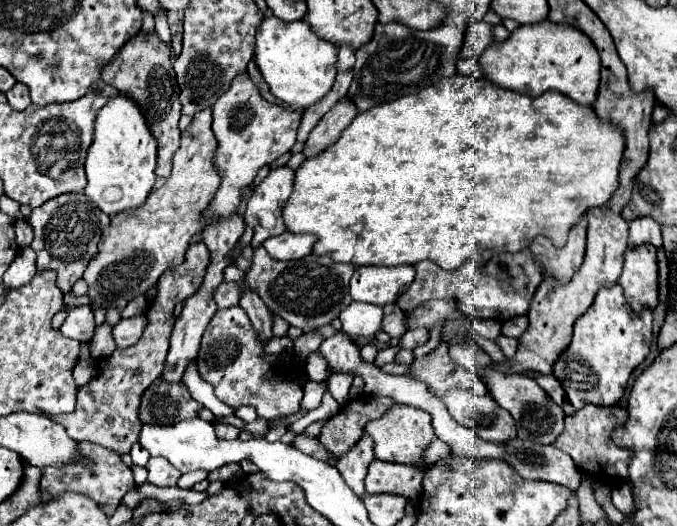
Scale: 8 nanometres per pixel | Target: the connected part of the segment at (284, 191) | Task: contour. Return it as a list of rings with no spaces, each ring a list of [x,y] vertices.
[[[280,166],[272,168],[270,174],[256,186],[256,192],[248,200],[248,208],[244,212],[246,224],[254,230],[252,248],[286,230],[282,222],[282,208],[292,194],[292,180],[294,170]]]

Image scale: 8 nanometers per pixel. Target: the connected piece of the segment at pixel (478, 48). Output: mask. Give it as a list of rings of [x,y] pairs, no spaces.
[[[484,20],[472,22],[466,30],[466,38],[464,38],[464,46],[460,50],[460,58],[478,58],[484,52],[484,48],[494,42],[492,28],[494,26],[484,22]]]

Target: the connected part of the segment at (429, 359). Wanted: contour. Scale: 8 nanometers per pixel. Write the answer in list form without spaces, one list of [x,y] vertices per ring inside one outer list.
[[[440,342],[434,352],[430,352],[424,358],[416,358],[412,362],[410,376],[416,380],[426,382],[434,394],[440,398],[450,388],[474,388],[484,386],[482,380],[478,380],[476,374],[466,372],[464,368],[456,366],[448,356],[448,344]]]

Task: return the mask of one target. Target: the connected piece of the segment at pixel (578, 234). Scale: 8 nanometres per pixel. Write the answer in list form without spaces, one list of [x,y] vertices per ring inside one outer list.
[[[582,216],[578,224],[568,232],[568,242],[562,248],[556,248],[550,238],[534,238],[530,244],[530,250],[534,254],[534,260],[544,266],[544,274],[554,276],[562,284],[568,282],[580,268],[584,260],[586,250],[586,218]]]

